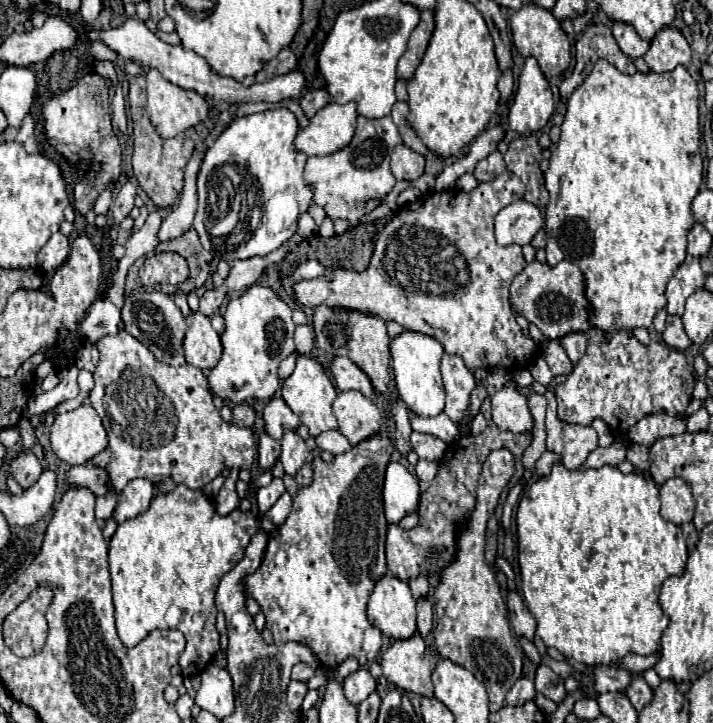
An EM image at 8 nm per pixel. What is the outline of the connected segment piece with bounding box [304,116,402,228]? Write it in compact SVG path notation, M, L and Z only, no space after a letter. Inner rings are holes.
M358 116L356 134L346 148L330 156L308 158L304 178L314 186L312 200L322 206L330 218L348 220L350 228L358 226L368 212L386 202L386 196L396 184L396 178L390 172L390 154L398 144L402 144L402 140L390 116L378 120Z

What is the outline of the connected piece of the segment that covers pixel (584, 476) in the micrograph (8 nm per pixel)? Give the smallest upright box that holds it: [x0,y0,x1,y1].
[518,462,688,666]

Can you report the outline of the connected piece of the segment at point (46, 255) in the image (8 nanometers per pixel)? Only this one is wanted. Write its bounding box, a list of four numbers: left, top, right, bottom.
[38,232,70,272]

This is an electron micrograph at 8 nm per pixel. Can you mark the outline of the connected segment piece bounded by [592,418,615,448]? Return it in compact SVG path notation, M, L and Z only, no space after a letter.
M599 418L592 422L592 426L597 431L598 434L598 445L600 447L609 447L612 442L614 442L614 436L606 424Z

